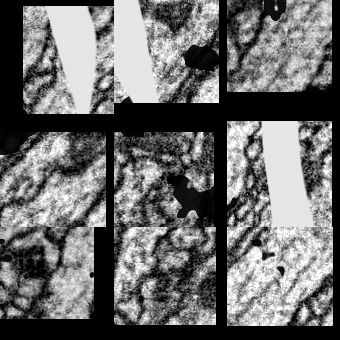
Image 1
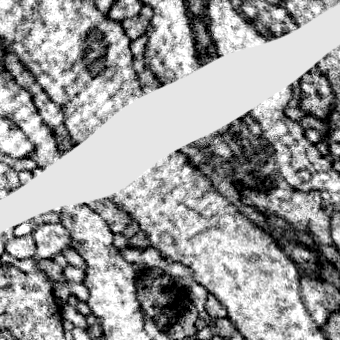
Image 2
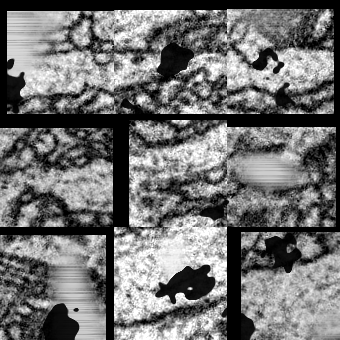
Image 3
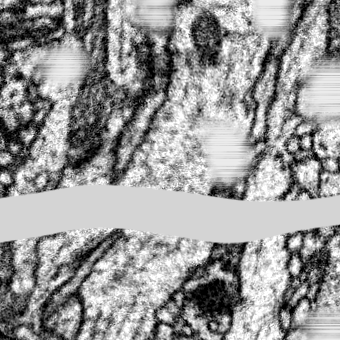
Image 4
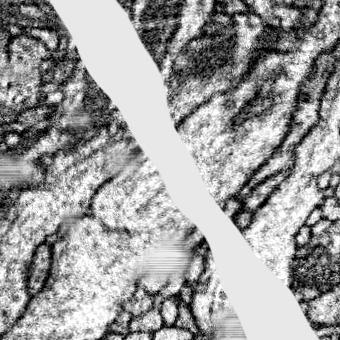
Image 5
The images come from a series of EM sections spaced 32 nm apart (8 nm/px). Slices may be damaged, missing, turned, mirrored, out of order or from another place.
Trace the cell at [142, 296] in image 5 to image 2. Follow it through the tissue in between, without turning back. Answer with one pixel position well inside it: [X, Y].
[215, 310]

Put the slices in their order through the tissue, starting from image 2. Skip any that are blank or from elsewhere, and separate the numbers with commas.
2, 4, 1, 3, 5

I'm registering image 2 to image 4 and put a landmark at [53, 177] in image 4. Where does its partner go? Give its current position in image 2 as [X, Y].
[291, 177]

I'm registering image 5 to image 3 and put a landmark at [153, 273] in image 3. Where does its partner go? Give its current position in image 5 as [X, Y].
[144, 203]

